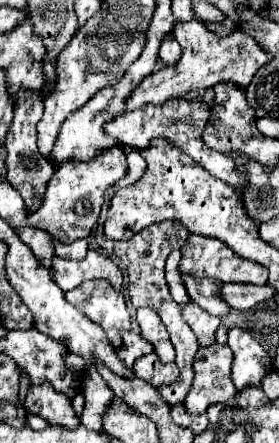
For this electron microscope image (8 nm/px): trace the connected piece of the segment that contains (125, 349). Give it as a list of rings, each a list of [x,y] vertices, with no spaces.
[[[127,330],[121,334],[123,336],[123,346],[117,350],[119,360],[131,368],[133,362],[137,358],[141,358],[143,354],[151,354],[153,352],[153,344],[149,340],[145,340],[141,334],[135,334],[133,330]]]

